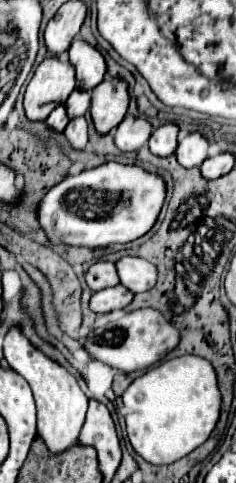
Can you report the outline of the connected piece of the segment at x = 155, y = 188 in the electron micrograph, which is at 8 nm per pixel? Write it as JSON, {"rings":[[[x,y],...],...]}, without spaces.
{"rings":[[[106,162],[98,168],[84,170],[76,176],[68,176],[56,186],[52,186],[40,206],[38,206],[38,222],[46,232],[52,244],[68,244],[68,246],[86,246],[86,248],[106,248],[112,244],[126,244],[140,236],[144,236],[158,218],[162,202],[166,198],[166,188],[160,176],[144,172],[138,166],[124,166],[118,162]]]}

